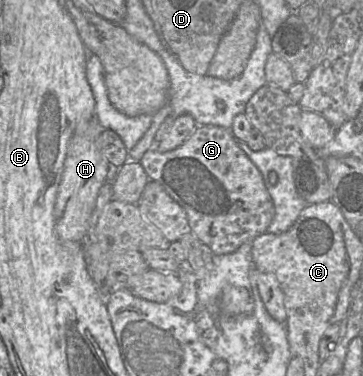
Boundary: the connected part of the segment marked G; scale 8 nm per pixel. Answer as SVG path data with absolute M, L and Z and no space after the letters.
M197 126L193 134L181 146L164 153L158 152L155 148L152 148L144 153L139 163L144 168L149 180L159 183L167 194L185 210L191 232L202 243L207 245L214 255L230 254L236 251L242 244L252 242L257 236L267 232L267 228L275 214L272 199L267 191L260 171L240 149L237 140L230 130L218 126Z

